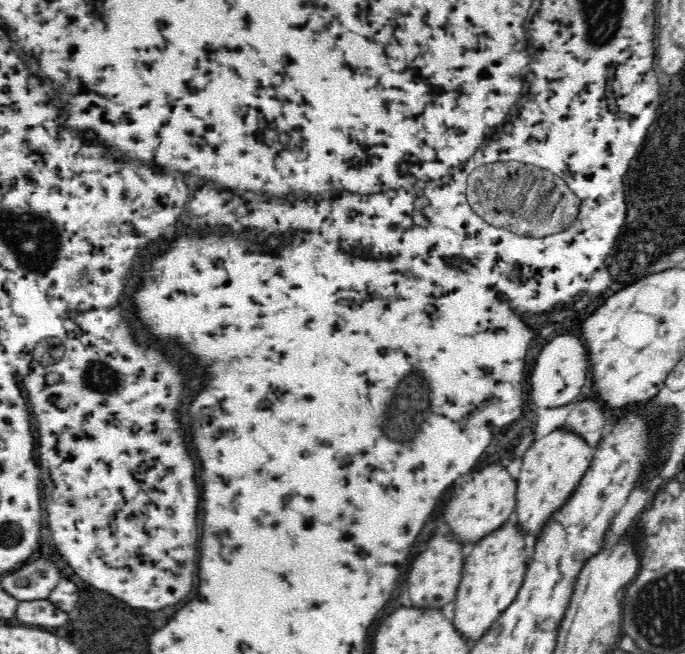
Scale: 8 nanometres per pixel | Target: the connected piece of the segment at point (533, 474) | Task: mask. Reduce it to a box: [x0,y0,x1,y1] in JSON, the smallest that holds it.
[516,430,592,536]

